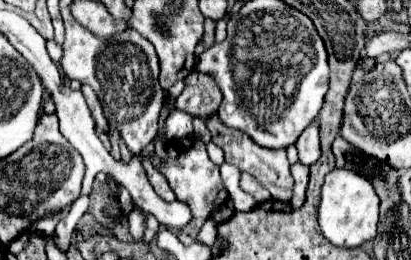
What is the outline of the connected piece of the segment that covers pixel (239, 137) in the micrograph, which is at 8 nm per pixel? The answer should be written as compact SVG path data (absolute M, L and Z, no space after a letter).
M210 116L210 118L206 118L206 124L208 124L208 130L212 132L212 142L218 144L218 146L224 150L226 162L238 166L242 172L252 174L252 176L254 176L254 178L256 178L256 180L258 180L258 182L272 194L274 200L290 202L294 182L292 182L290 162L288 162L286 150L268 150L268 148L262 148L262 146L256 146L256 144L252 142L252 138L248 138L244 132L222 126L222 122L220 122L218 116Z

